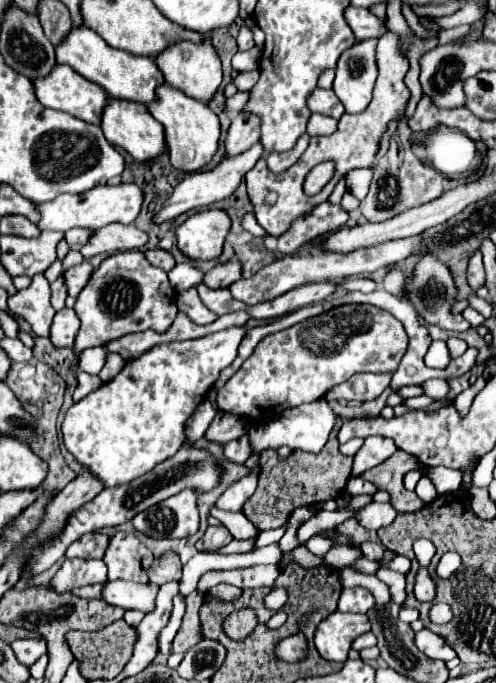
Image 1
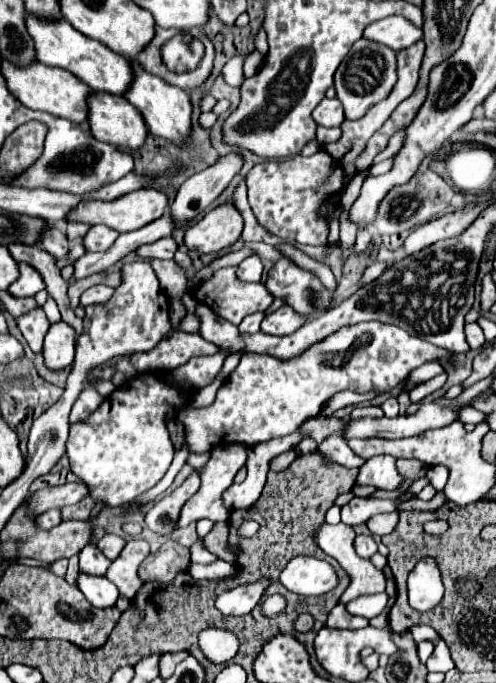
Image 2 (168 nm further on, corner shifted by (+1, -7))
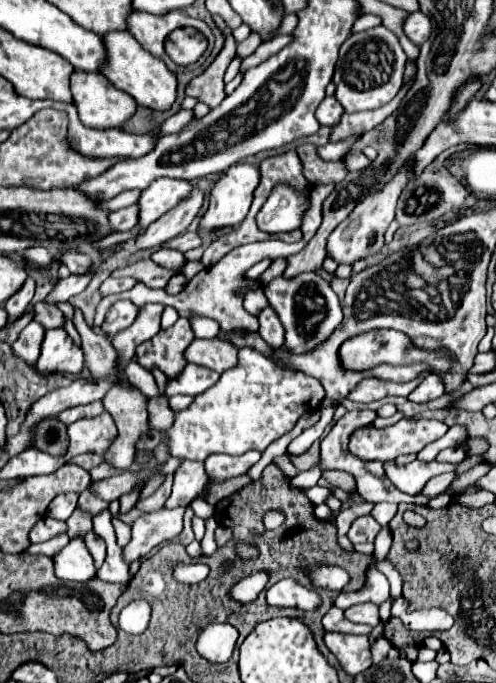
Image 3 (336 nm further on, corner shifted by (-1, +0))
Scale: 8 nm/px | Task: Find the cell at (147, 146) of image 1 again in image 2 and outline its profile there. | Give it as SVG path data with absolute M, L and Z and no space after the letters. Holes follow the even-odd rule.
M109 92L89 94L87 122L97 140L119 148L137 150L147 136L147 126L137 108L123 96L109 96Z

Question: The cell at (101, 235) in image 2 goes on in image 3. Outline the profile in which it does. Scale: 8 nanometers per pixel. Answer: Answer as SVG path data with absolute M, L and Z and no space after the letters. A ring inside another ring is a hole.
M135 205L109 213L109 225L111 225L111 233L131 231L131 229L137 225L137 213L139 213L139 209L135 209Z

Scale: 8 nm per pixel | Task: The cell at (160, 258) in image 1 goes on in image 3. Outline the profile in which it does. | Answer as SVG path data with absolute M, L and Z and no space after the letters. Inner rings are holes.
M157 249L157 251L151 255L151 259L153 259L157 265L161 265L161 267L165 267L165 269L169 269L169 271L179 271L179 269L183 267L183 263L185 263L183 253L171 251L171 249Z

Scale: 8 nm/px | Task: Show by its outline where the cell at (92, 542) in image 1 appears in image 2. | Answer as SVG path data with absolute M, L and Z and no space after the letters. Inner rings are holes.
M105 534L105 536L97 542L99 550L101 550L109 560L115 560L115 558L121 554L121 550L123 550L125 544L127 544L125 538L123 538L123 536L117 536L117 534Z

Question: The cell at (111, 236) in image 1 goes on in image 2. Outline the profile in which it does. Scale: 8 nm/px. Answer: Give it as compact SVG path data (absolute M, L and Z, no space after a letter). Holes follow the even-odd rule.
M167 236L167 238L161 238L161 240L157 240L155 244L141 246L141 248L137 250L137 256L141 256L141 258L147 258L147 260L153 260L153 258L167 260L167 258L173 258L173 256L175 256L177 248L179 248L179 244L173 240L173 236Z

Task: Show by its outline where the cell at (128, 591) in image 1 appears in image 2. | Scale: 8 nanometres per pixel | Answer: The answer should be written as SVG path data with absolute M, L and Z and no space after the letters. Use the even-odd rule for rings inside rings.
M79 572L75 578L75 584L85 594L85 598L97 608L109 608L109 606L115 606L117 602L119 590L105 576L89 576Z

